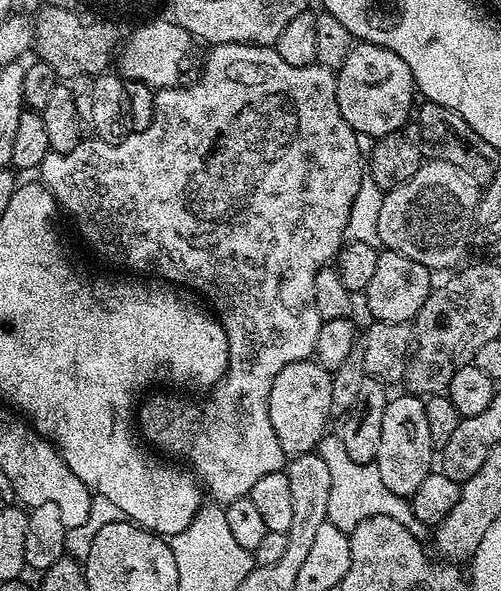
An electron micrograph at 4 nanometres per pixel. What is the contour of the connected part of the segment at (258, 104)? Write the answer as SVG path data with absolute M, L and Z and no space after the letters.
M217 44L208 52L211 53L208 54L207 61L203 64L203 73L201 73L191 85L188 83L186 86L161 88L156 91L153 122L144 132L131 132L124 136L120 144L105 144L98 138L87 138L77 146L73 146L73 150L69 150L68 152L51 151L49 155L39 163L37 175L39 175L38 179L43 185L53 194L56 205L58 205L62 211L64 208L64 210L71 215L71 220L75 223L76 230L91 243L91 248L97 255L104 256L105 259L112 260L113 263L120 264L123 268L132 268L132 270L135 271L132 273L146 274L148 277L158 278L176 286L186 286L188 289L196 288L196 290L204 296L202 299L213 309L219 324L225 330L227 341L229 342L227 372L220 378L218 384L204 395L207 397L205 397L204 400L178 400L175 396L155 396L152 400L144 399L137 408L137 428L141 433L142 439L146 441L152 449L158 450L160 453L168 452L168 454L163 453L168 457L180 456L181 459L187 460L188 465L186 464L186 467L197 477L199 484L205 489L206 495L210 497L210 499L212 496L212 498L215 499L212 501L214 501L216 505L226 506L226 504L233 502L237 498L250 496L253 486L257 486L258 480L265 478L265 474L284 471L285 465L288 463L289 457L286 452L281 450L281 442L277 442L277 434L273 434L273 424L269 422L269 390L273 390L273 378L277 378L277 374L281 374L281 370L285 370L285 366L289 366L293 362L312 359L315 355L315 343L317 342L318 330L323 324L323 319L317 314L317 302L313 302L313 278L317 278L319 269L328 267L328 265L334 261L335 257L339 255L340 248L342 248L345 243L347 223L349 222L349 210L353 210L353 198L357 198L357 190L361 190L361 182L365 179L365 164L364 161L363 164L359 161L360 137L349 126L349 122L345 122L345 118L341 118L341 106L337 106L337 90L335 89L336 73L332 71L332 69L323 68L317 63L310 64L309 66L289 66L289 62L285 62L285 58L281 58L281 54L277 54L274 47L265 44Z

